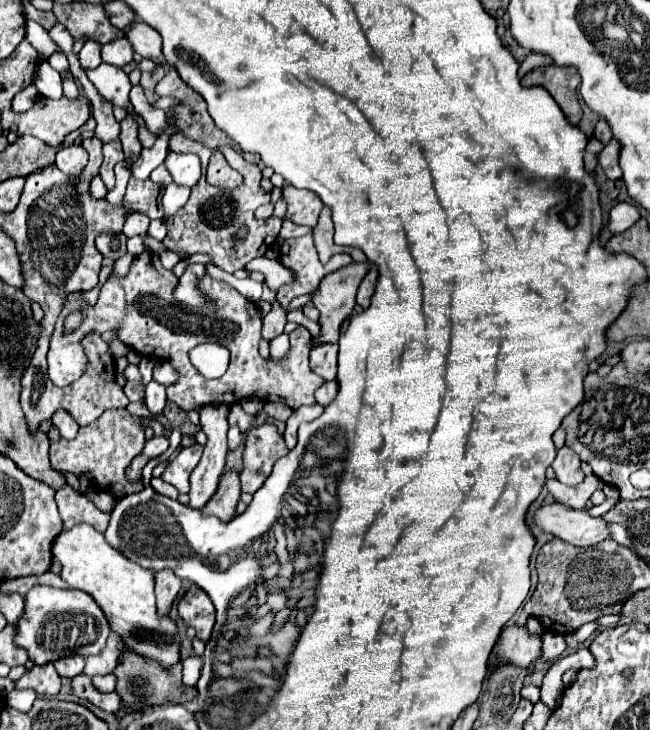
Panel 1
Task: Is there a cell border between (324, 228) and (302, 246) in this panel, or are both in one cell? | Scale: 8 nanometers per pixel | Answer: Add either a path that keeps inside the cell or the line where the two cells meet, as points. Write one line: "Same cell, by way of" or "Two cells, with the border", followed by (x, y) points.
Two cells, with the border (312, 232), (319, 259), (324, 264), (328, 263), (333, 255), (341, 253), (349, 254), (352, 257), (352, 262)

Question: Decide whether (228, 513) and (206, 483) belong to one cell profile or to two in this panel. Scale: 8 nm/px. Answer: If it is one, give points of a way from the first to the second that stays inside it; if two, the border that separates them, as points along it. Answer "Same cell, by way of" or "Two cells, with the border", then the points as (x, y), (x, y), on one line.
Two cells, with the border (201, 510), (206, 507), (209, 499), (217, 491), (224, 472)

